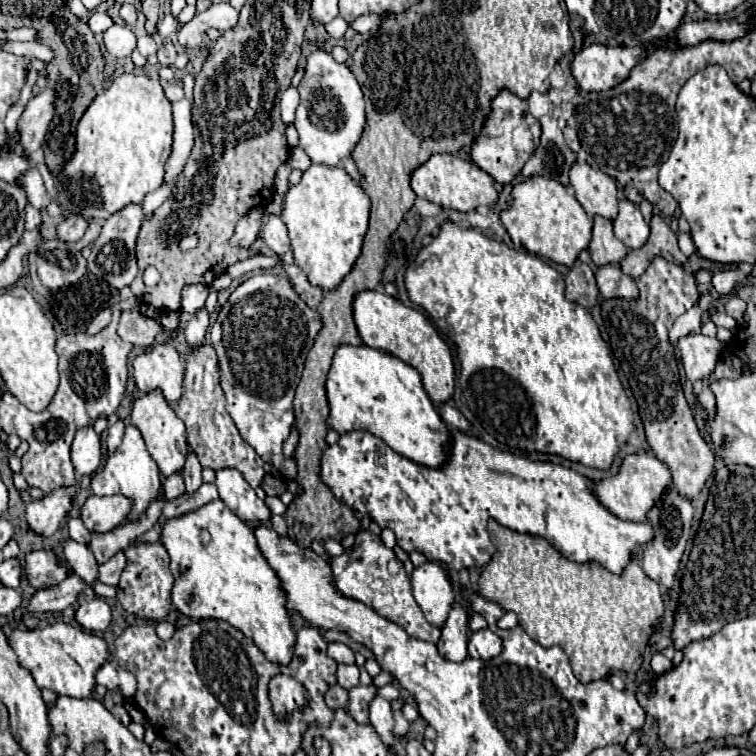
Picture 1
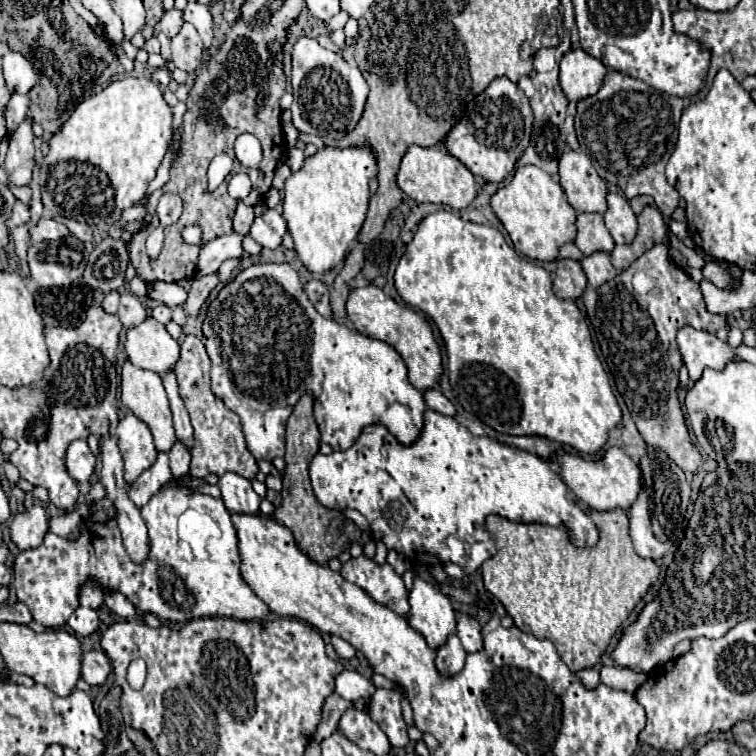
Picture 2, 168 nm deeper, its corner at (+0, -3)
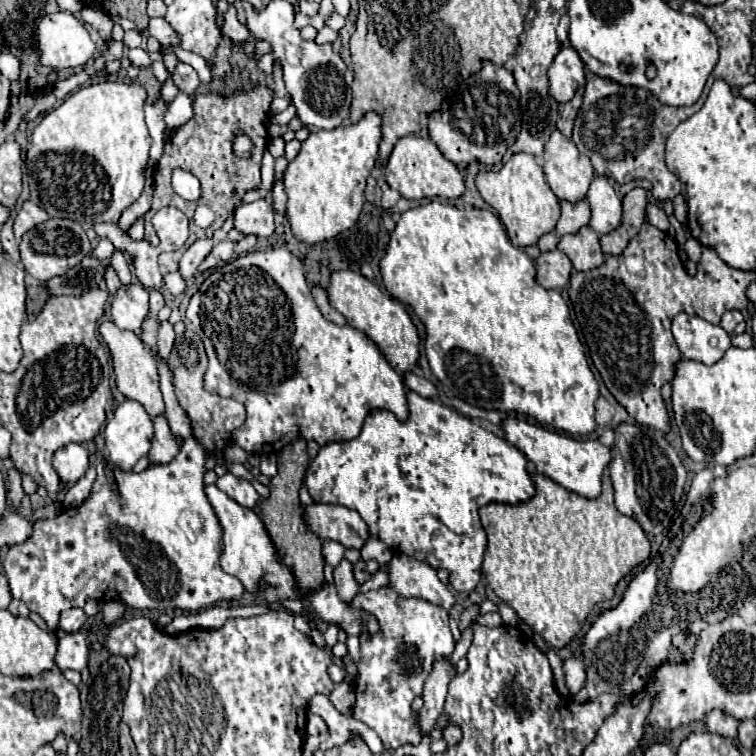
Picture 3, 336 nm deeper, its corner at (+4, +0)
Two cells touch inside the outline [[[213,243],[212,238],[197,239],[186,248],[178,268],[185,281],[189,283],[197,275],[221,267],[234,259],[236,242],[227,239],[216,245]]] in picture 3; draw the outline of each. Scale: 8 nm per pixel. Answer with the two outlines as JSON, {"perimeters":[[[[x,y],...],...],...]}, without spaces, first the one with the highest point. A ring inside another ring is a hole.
{"perimeters":[[[[212,238],[197,239],[186,248],[178,268],[185,281],[189,283],[197,276],[199,266],[215,247],[213,243]]],[[[230,239],[223,240],[223,242],[216,244],[213,251],[206,256],[205,260],[203,260],[199,266],[197,275],[203,274],[207,270],[221,267],[223,264],[227,264],[229,261],[232,261],[235,257],[235,246],[236,242],[232,242]]]]}

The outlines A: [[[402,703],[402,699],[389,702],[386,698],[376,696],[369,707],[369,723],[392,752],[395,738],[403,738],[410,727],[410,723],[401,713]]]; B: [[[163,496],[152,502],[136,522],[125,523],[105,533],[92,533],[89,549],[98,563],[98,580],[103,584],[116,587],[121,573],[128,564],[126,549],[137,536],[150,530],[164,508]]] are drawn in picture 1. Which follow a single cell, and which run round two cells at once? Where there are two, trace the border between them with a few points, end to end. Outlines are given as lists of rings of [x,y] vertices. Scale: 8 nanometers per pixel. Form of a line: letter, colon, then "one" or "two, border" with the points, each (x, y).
A: two, border (391, 702), (393, 711), (392, 732), (395, 737)
B: two, border (125, 549), (119, 549), (108, 560), (98, 565)

